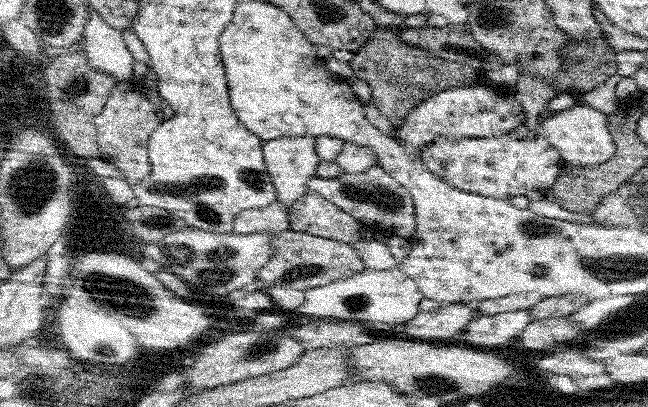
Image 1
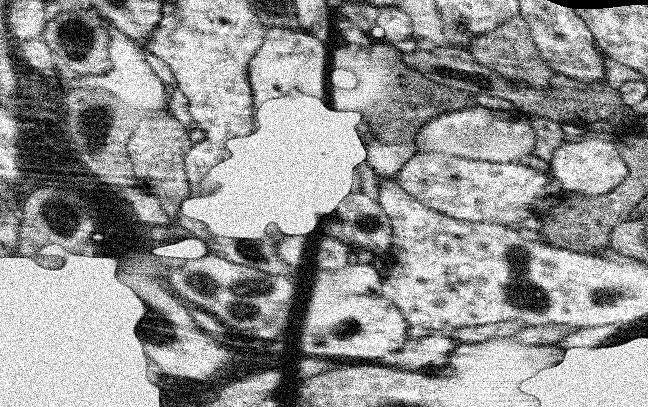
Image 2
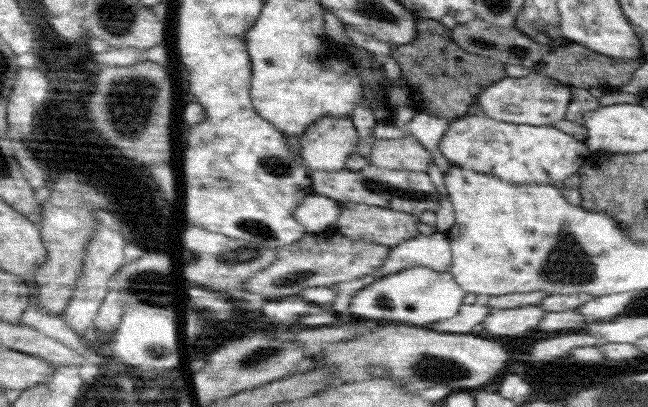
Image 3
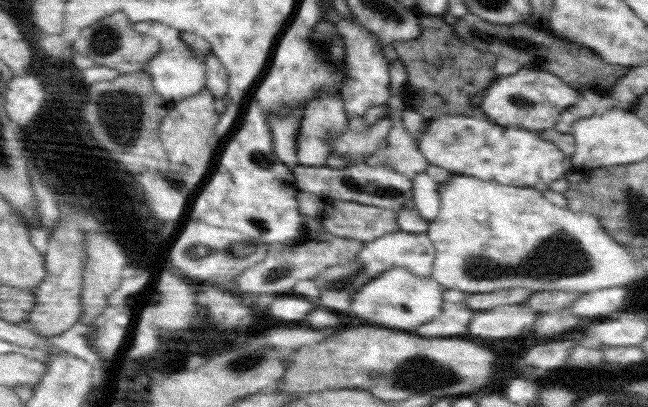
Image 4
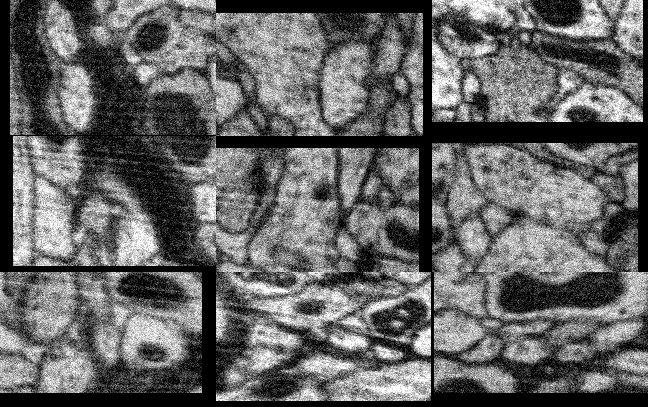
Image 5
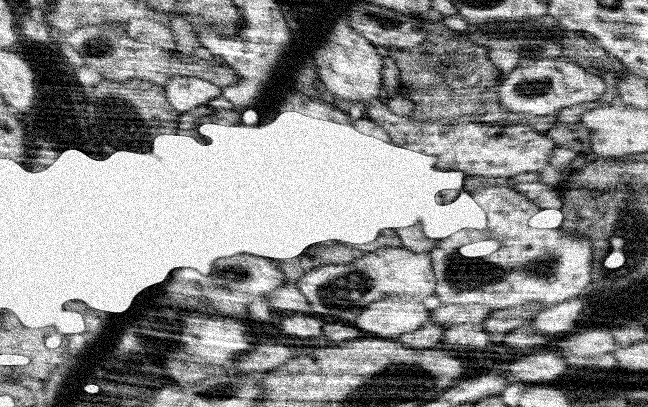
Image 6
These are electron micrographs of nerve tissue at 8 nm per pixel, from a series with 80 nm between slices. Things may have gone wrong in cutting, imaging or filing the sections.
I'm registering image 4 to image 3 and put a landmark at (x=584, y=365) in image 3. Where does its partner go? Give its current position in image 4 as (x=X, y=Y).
(x=596, y=369)

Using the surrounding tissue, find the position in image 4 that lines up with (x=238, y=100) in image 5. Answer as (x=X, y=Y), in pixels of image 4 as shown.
(x=202, y=83)

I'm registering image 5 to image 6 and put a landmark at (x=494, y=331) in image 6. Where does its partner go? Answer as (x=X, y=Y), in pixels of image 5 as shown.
(x=540, y=351)

